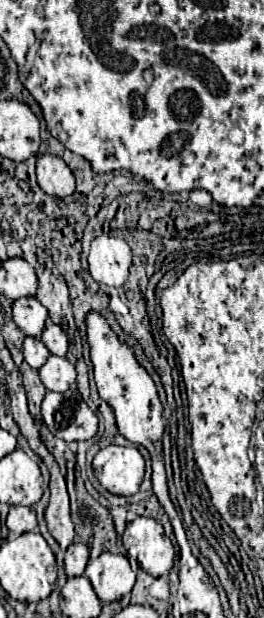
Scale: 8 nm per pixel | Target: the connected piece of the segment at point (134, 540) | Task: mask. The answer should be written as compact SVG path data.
M154 518L132 520L122 534L124 548L152 576L168 576L174 566L174 546Z

